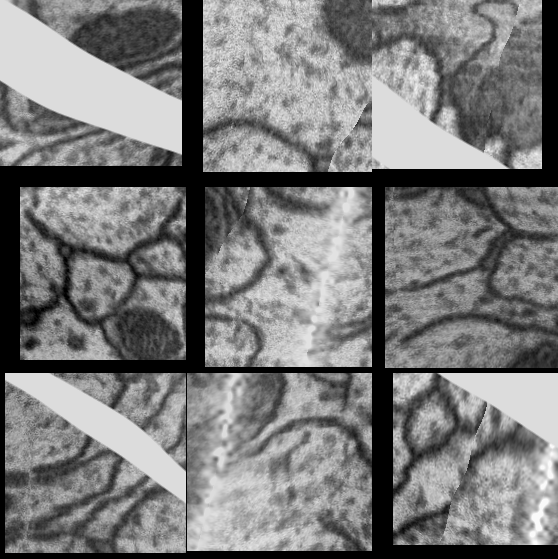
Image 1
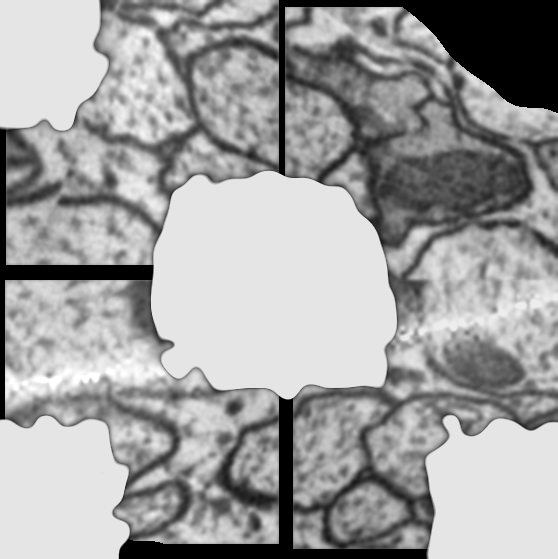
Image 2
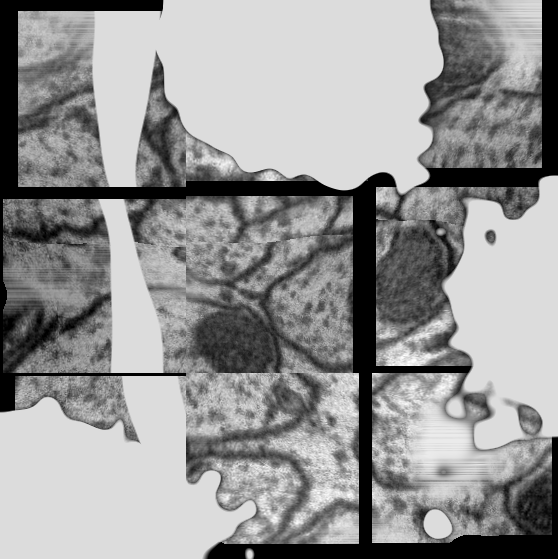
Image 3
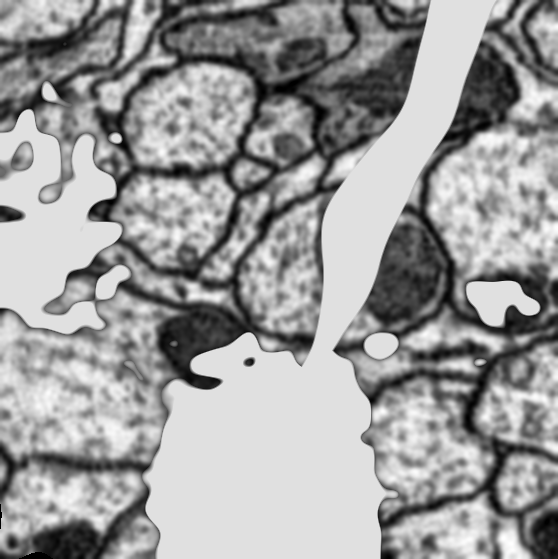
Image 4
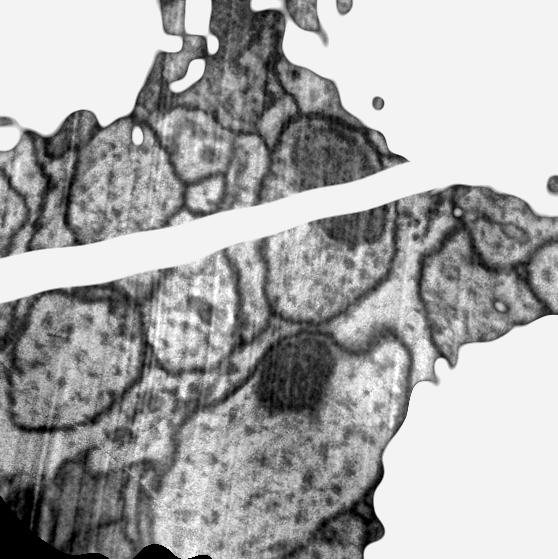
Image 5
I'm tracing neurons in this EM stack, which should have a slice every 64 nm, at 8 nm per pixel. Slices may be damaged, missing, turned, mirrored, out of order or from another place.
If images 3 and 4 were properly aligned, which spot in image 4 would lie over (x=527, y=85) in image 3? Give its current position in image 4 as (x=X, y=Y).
(x=533, y=119)

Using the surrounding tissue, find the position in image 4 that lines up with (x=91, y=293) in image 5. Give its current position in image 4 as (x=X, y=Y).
(x=117, y=126)

